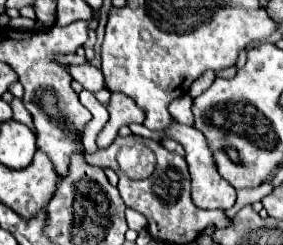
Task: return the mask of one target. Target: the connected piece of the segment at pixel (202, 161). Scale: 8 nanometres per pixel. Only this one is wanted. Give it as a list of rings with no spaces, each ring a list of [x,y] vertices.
[[[131,124],[129,128],[133,134],[145,136],[145,138],[153,138],[157,142],[161,142],[163,136],[169,136],[169,138],[175,138],[179,144],[183,144],[183,148],[185,148],[185,159],[191,176],[191,194],[193,194],[193,202],[199,208],[205,208],[205,210],[211,210],[211,208],[229,210],[235,204],[235,188],[229,182],[225,182],[225,178],[221,178],[221,174],[217,170],[217,164],[215,164],[215,158],[213,158],[213,152],[209,148],[209,142],[201,134],[201,130],[197,130],[193,126],[183,126],[183,124],[173,126],[173,130],[163,130],[163,132],[157,132],[157,134],[153,134],[143,124]]]

